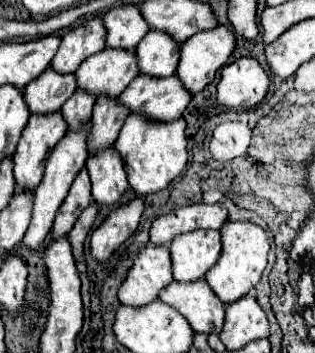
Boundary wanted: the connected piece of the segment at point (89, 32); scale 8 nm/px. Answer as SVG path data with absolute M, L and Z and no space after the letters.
M101 17L85 19L81 25L73 27L63 35L57 55L51 61L51 67L57 73L75 73L77 67L91 55L105 49L105 25Z

